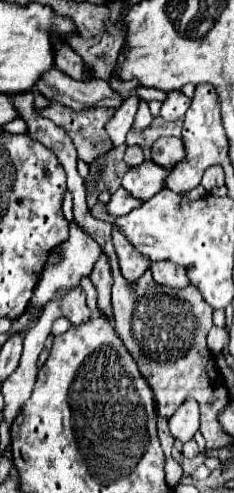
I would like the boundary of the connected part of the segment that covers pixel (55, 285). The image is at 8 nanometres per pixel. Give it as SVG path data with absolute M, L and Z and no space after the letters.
M75 220L69 222L69 238L65 240L65 244L59 246L57 250L57 262L55 264L49 264L45 266L43 274L41 274L41 280L33 292L33 300L29 302L29 306L45 306L47 300L53 298L53 294L57 290L67 290L67 288L73 288L79 284L81 276L89 276L93 264L97 262L97 256L101 254L101 246L93 240L93 236L89 236Z

